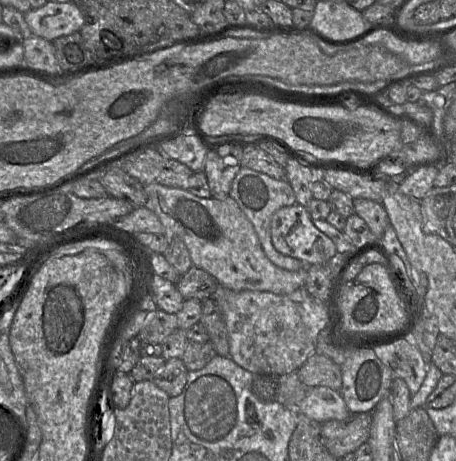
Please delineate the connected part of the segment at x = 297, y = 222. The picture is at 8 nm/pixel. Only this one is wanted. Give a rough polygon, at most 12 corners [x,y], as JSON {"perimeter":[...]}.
{"perimeter":[[301,204],[279,208],[271,241],[304,265],[337,252]]}

